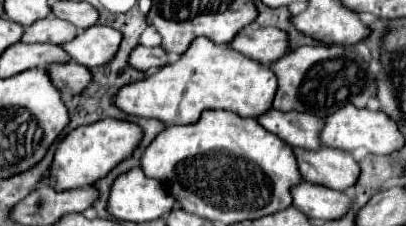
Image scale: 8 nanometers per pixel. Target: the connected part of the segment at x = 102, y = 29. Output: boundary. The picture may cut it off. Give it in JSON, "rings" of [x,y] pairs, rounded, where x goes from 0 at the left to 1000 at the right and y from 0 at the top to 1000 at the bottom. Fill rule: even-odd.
{"rings":[[[224,111],[180,181],[150,190],[150,217],[195,288],[209,288],[219,305],[239,305],[239,288],[259,288],[268,252],[288,226],[288,199],[298,190],[298,146],[264,111]]]}

